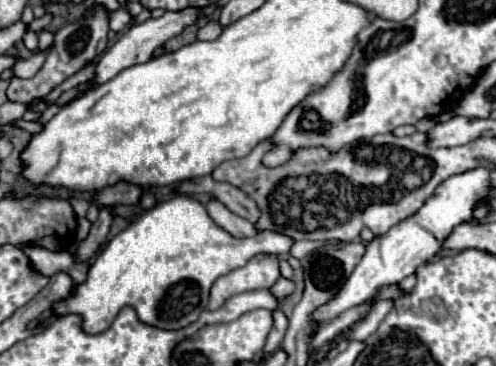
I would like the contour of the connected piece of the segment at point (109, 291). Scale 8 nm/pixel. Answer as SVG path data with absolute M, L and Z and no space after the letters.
M180 194L144 212L126 230L122 230L116 238L112 238L108 246L102 250L102 254L98 254L98 258L90 266L88 280L84 284L74 286L70 298L56 302L54 312L80 314L84 318L84 330L88 334L98 334L112 324L112 320L124 306L132 306L142 322L164 330L180 330L196 322L200 312L208 306L208 292L218 276L244 266L256 254L276 254L276 256L288 254L292 244L294 240L280 232L258 232L254 238L238 240L228 232L224 232L220 226L216 226L208 216L206 208L198 200Z

